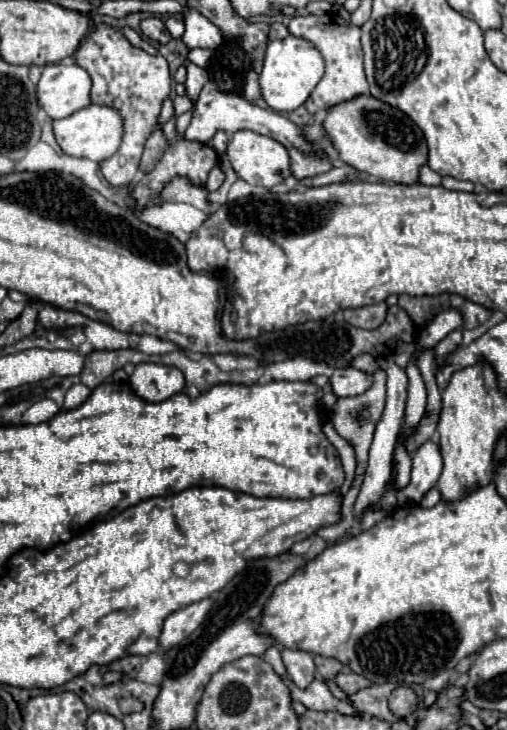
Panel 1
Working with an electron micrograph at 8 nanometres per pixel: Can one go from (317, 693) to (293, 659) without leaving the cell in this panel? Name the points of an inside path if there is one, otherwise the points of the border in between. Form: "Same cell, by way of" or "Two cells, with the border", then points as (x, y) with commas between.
Two cells, with the border (287, 676), (294, 681), (294, 684), (296, 684), (298, 688), (303, 689), (307, 688), (317, 677)

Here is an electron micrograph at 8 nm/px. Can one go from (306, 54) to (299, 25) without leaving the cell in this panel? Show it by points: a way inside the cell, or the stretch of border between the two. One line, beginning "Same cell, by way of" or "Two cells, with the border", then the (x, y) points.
Two cells, with the border (289, 35), (311, 42), (318, 49), (325, 62), (325, 72), (323, 73), (322, 80), (318, 82), (314, 91), (306, 100), (305, 105)

